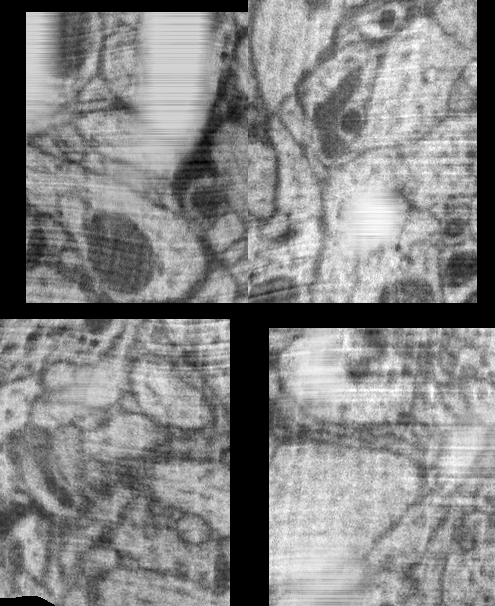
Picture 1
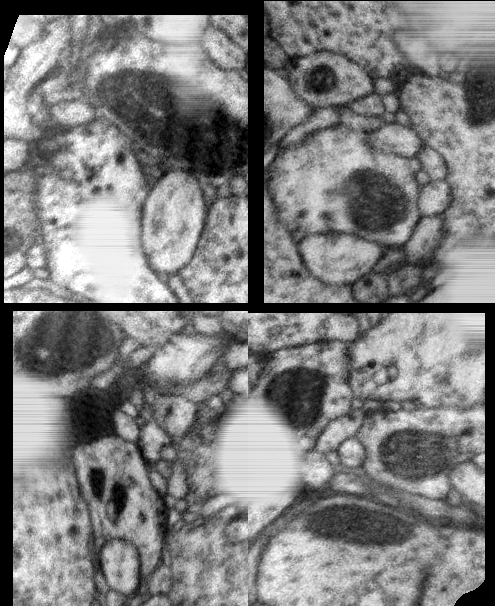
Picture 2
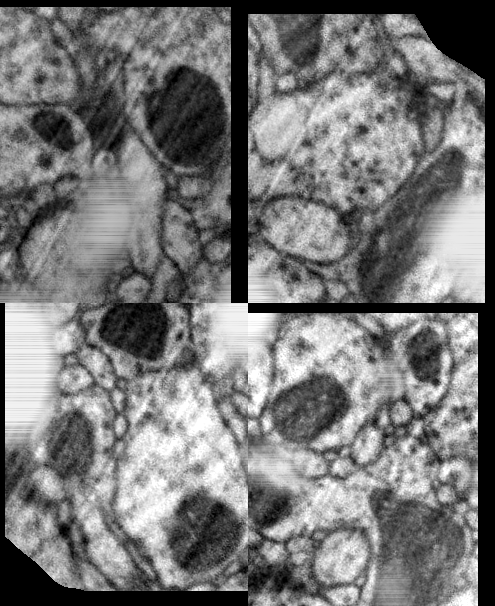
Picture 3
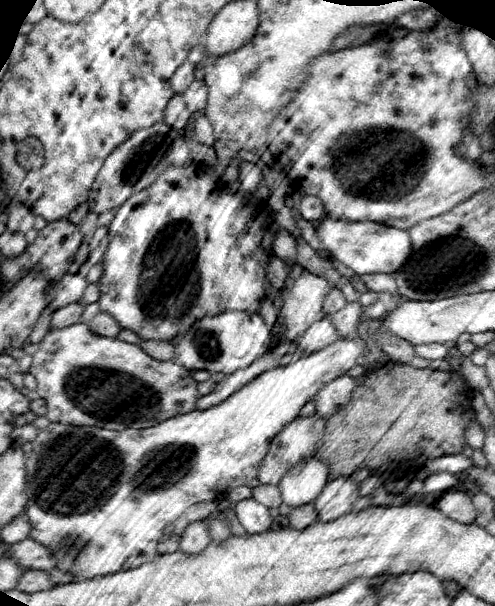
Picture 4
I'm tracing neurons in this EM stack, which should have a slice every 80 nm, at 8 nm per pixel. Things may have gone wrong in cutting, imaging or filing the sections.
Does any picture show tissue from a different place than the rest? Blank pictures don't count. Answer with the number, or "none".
1

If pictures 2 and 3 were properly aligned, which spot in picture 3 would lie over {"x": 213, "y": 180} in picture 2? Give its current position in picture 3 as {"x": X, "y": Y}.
{"x": 349, "y": 274}

